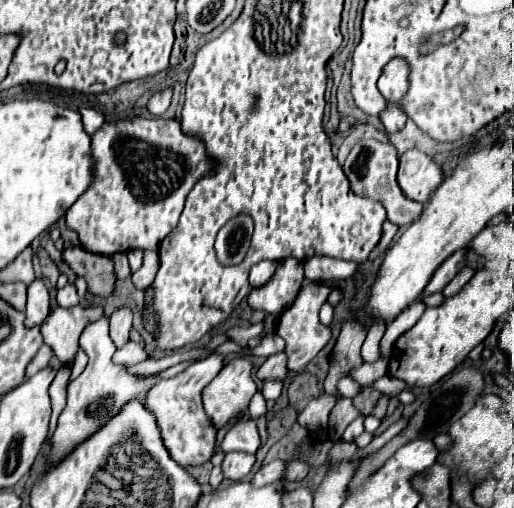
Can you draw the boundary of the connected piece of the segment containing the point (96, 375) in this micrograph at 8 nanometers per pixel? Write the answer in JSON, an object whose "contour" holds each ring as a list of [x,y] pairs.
{"contour":[[[106,317],[90,323],[84,329],[84,333],[80,337],[80,349],[88,355],[88,365],[86,365],[84,373],[76,381],[70,381],[70,385],[68,385],[68,405],[58,417],[58,429],[52,437],[52,445],[50,445],[50,449],[52,449],[50,459],[48,459],[50,465],[58,463],[58,459],[68,455],[78,443],[82,443],[86,437],[96,433],[110,417],[114,417],[120,411],[120,407],[124,403],[128,403],[130,399],[140,397],[140,393],[144,389],[152,387],[160,379],[174,377],[190,365],[190,363],[180,363],[180,365],[170,367],[164,373],[148,377],[148,379],[138,379],[138,377],[128,375],[124,365],[114,365],[112,363],[112,355],[116,351],[116,345],[112,343],[112,339],[108,335],[108,319]]]}

